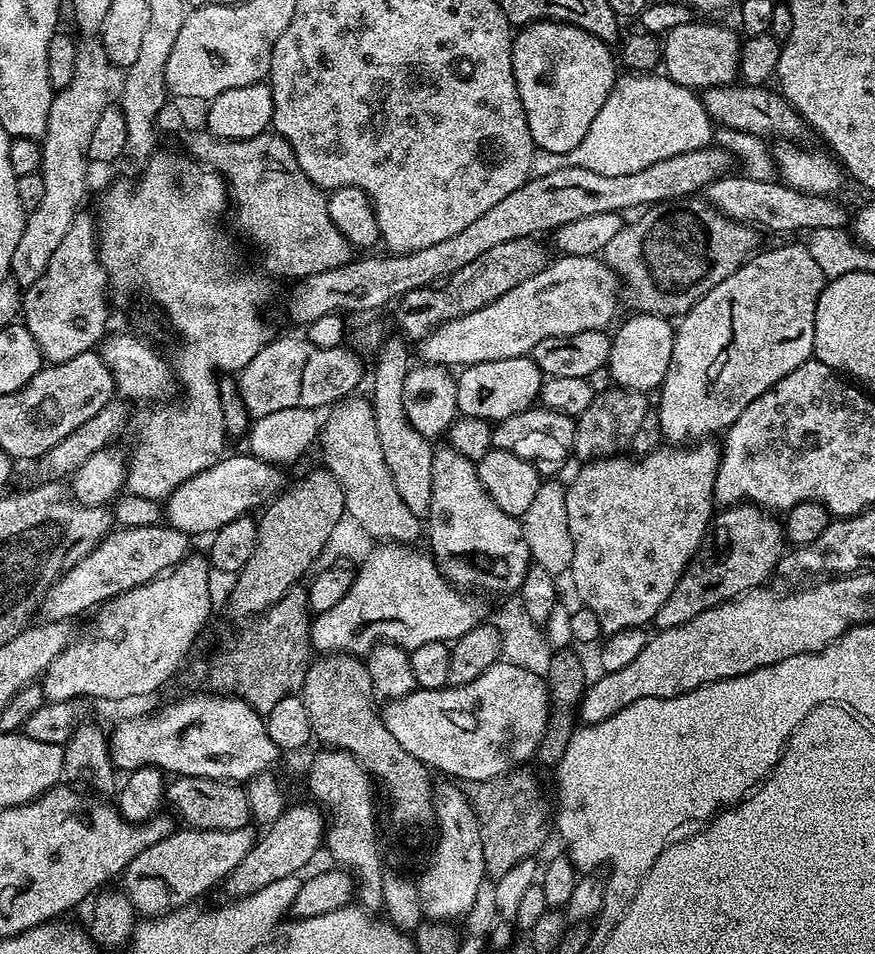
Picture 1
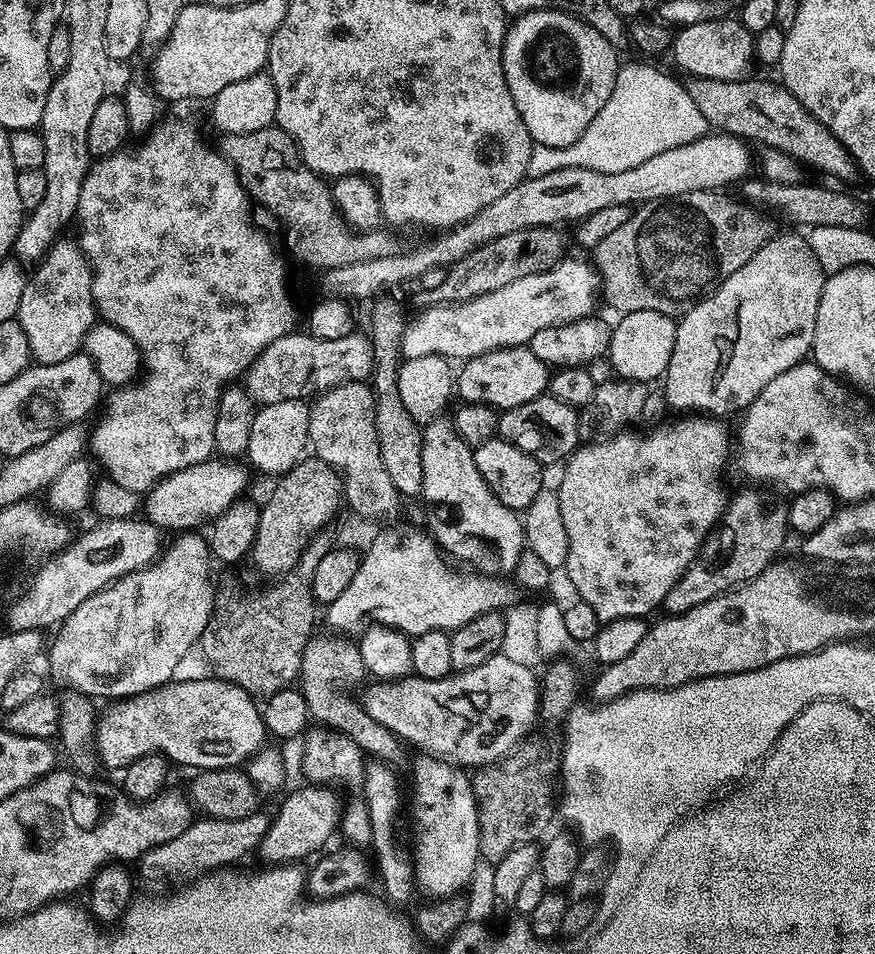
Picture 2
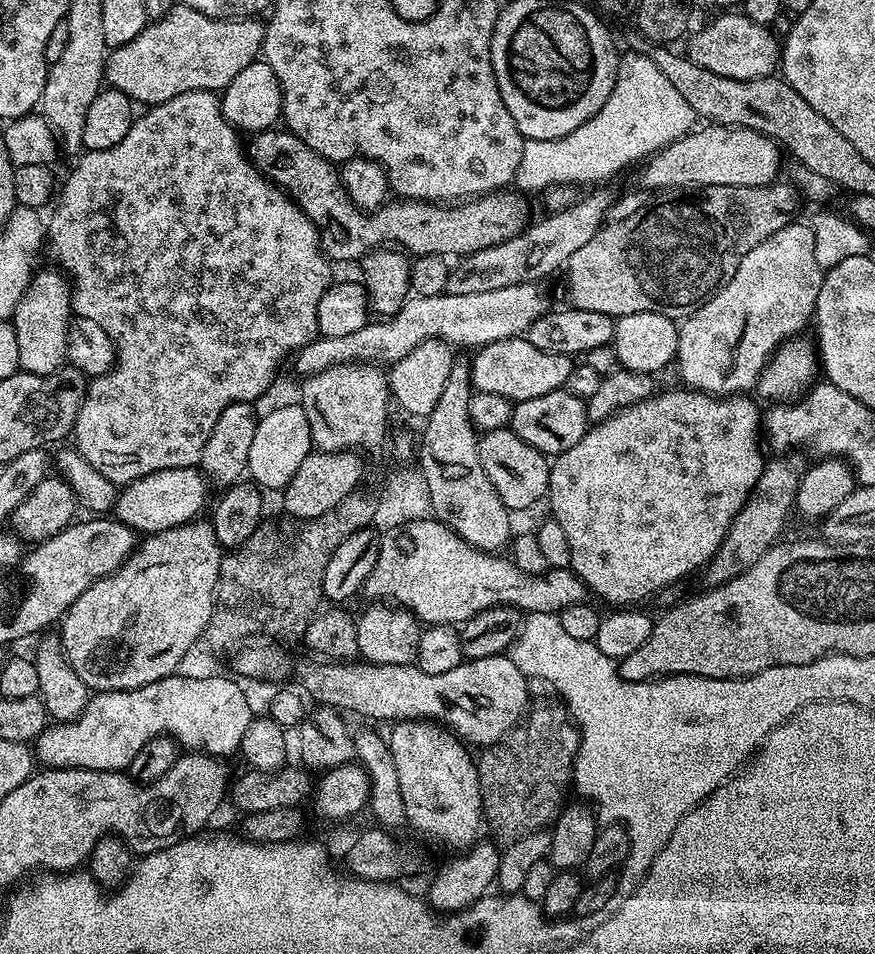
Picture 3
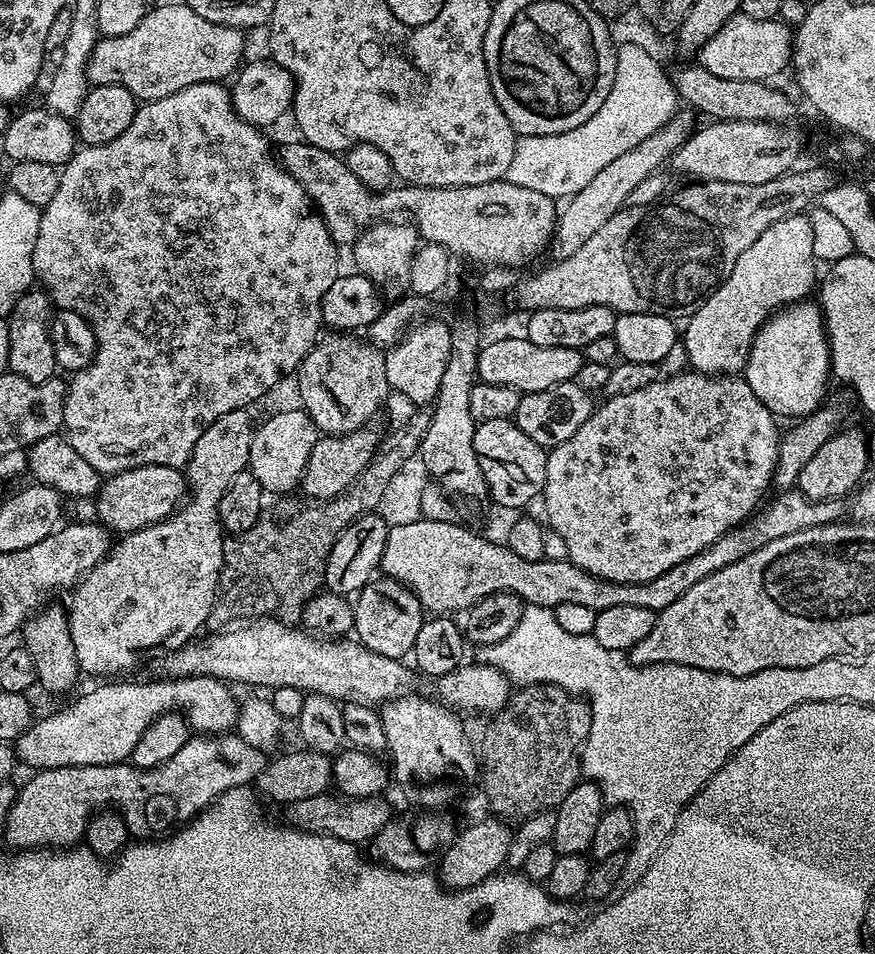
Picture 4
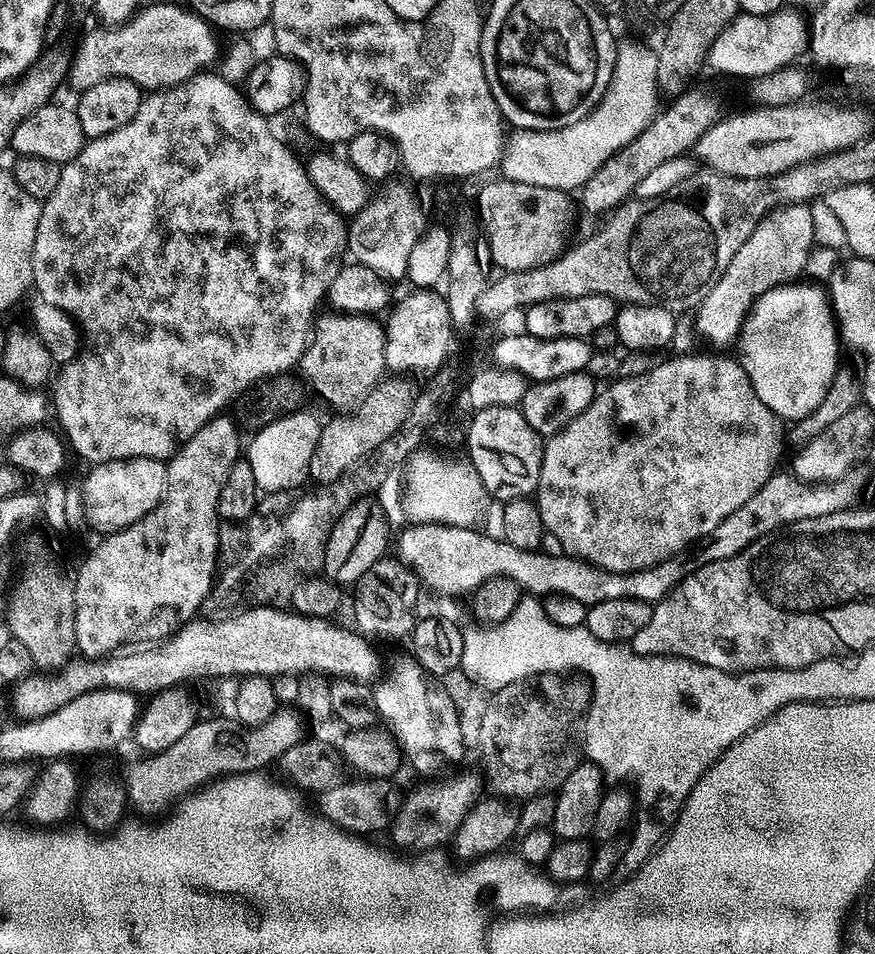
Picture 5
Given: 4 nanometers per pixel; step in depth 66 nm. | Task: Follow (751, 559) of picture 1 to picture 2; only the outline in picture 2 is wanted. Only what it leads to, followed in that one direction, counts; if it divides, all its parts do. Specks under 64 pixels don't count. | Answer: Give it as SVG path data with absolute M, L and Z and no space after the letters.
M752 487L756 488L748 488L729 499L720 523L712 529L700 547L696 561L686 569L682 578L678 578L678 582L674 582L674 586L670 586L670 594L666 594L662 605L665 613L685 612L702 602L710 602L710 598L731 592L741 584L749 584L781 555L780 547L783 546L784 539L790 536L789 501L771 487Z

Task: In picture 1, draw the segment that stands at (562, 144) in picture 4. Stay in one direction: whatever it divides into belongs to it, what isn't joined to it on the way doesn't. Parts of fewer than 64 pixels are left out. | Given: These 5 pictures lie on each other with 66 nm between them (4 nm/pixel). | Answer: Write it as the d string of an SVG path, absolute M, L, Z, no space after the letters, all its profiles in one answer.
M617 75L602 110L586 130L586 138L574 150L562 154L537 150L532 159L532 176L554 174L559 168L585 168L594 170L594 174L638 174L638 170L646 170L662 158L709 147L714 140L714 123L701 97L693 89L675 84L667 75L656 75Z

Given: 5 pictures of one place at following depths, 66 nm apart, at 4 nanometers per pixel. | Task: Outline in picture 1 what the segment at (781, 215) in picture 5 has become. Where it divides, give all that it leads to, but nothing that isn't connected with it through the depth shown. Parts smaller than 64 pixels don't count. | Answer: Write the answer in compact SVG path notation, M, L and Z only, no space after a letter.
M803 243L784 244L781 248L772 248L769 252L760 250L749 256L748 261L741 268L734 270L734 274L730 274L730 278L726 278L726 282L718 282L718 286L714 286L714 290L707 292L692 309L685 312L679 323L675 325L676 337L670 354L670 366L666 370L664 383L658 389L658 395L660 395L660 432L668 439L665 441L679 441L676 440L679 436L708 438L713 435L711 432L723 433L740 417L742 410L746 410L746 406L750 406L750 402L754 402L754 398L766 394L766 390L770 390L779 380L786 378L786 374L798 370L798 366L802 366L807 360L813 359L814 314L816 313L816 303L822 294L825 283L826 279L822 269L818 263L814 262L808 247Z

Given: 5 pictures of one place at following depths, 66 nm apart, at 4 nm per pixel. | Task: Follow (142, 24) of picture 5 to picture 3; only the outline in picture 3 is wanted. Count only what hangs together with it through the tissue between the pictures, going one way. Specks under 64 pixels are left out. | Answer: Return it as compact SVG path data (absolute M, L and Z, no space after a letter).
M180 2L155 22L150 22L126 46L107 53L104 78L137 105L161 104L194 90L219 93L241 70L261 55L265 25L256 18L215 20Z

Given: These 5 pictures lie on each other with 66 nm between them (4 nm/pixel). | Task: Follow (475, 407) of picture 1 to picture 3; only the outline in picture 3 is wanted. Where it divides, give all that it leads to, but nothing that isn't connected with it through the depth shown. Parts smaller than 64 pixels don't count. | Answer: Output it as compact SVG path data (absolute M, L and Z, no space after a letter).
M511 336L505 340L484 345L471 357L472 387L477 392L502 394L502 398L513 402L519 402L526 398L539 398L541 394L550 394L554 390L564 388L564 383L566 378L570 376L573 363L573 357L538 350L538 346L531 344L524 336Z

